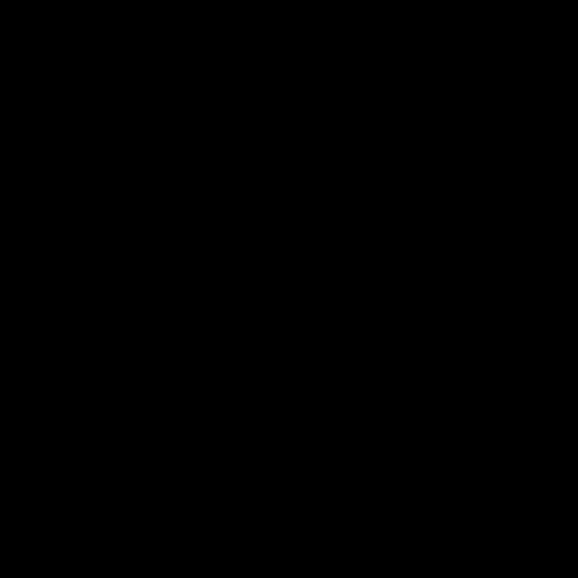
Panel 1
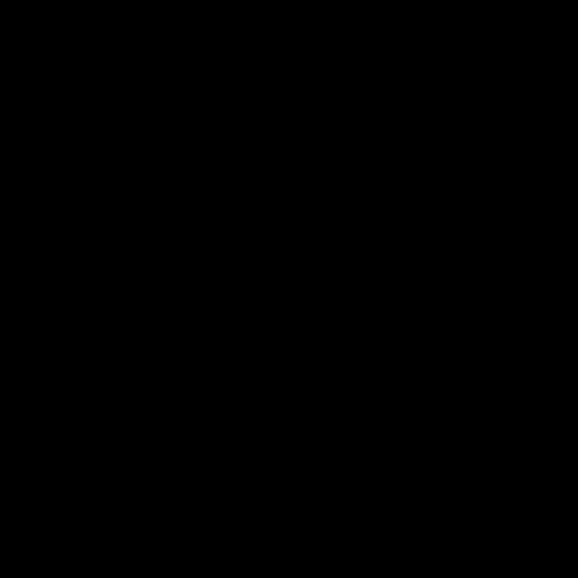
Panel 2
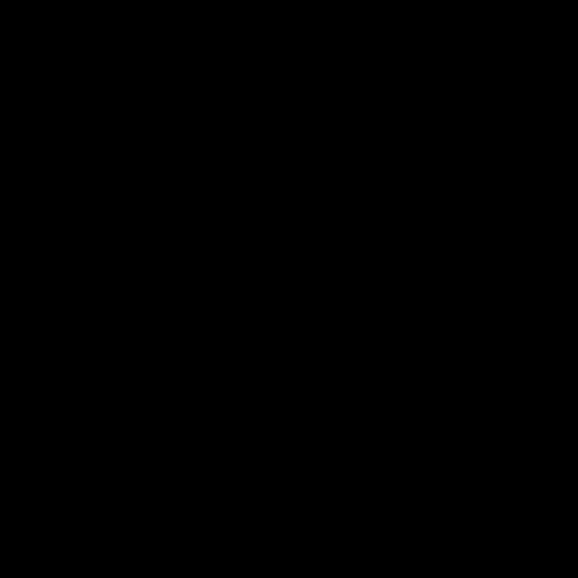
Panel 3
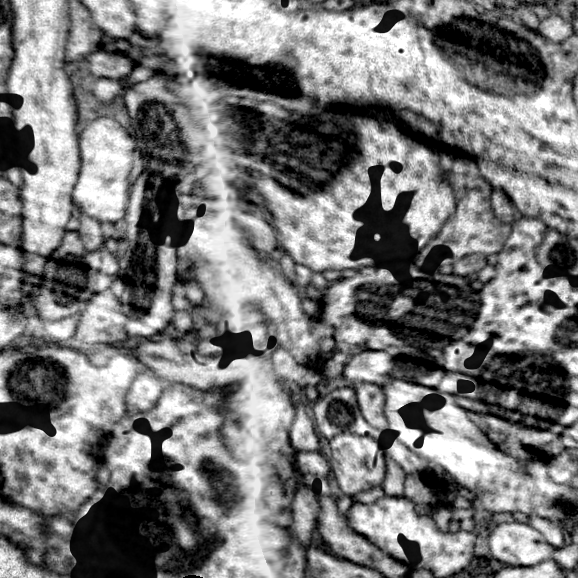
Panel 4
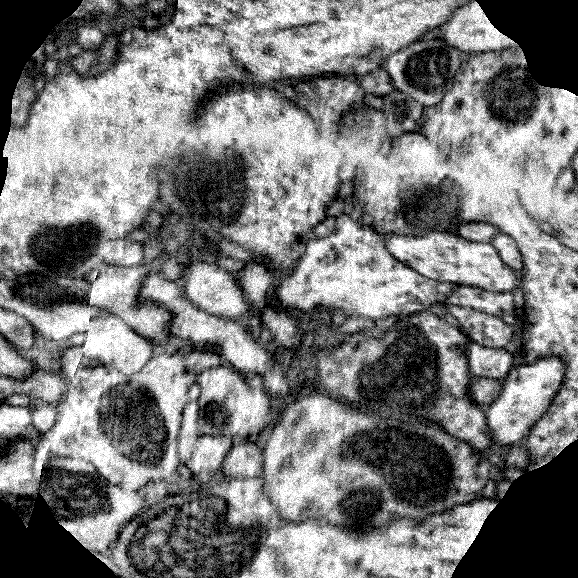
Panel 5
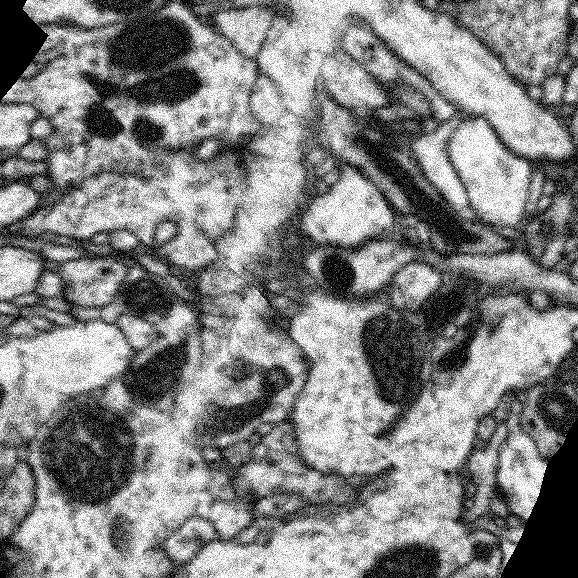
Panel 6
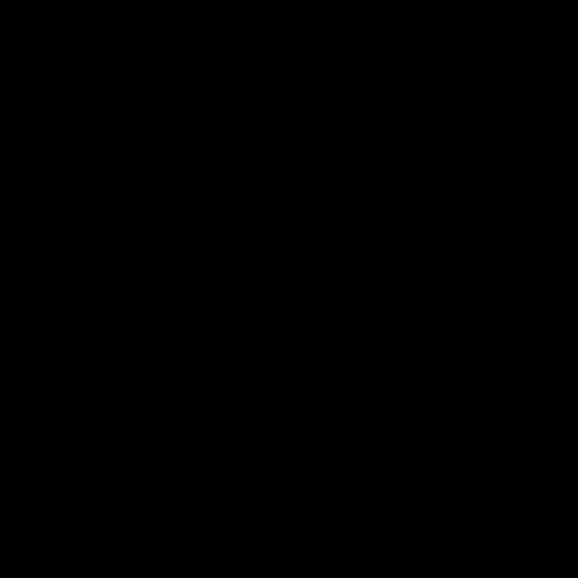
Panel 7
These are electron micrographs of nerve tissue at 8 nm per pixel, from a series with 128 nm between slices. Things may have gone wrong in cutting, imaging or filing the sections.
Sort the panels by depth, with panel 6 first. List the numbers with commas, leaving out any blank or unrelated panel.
6, 4, 5

